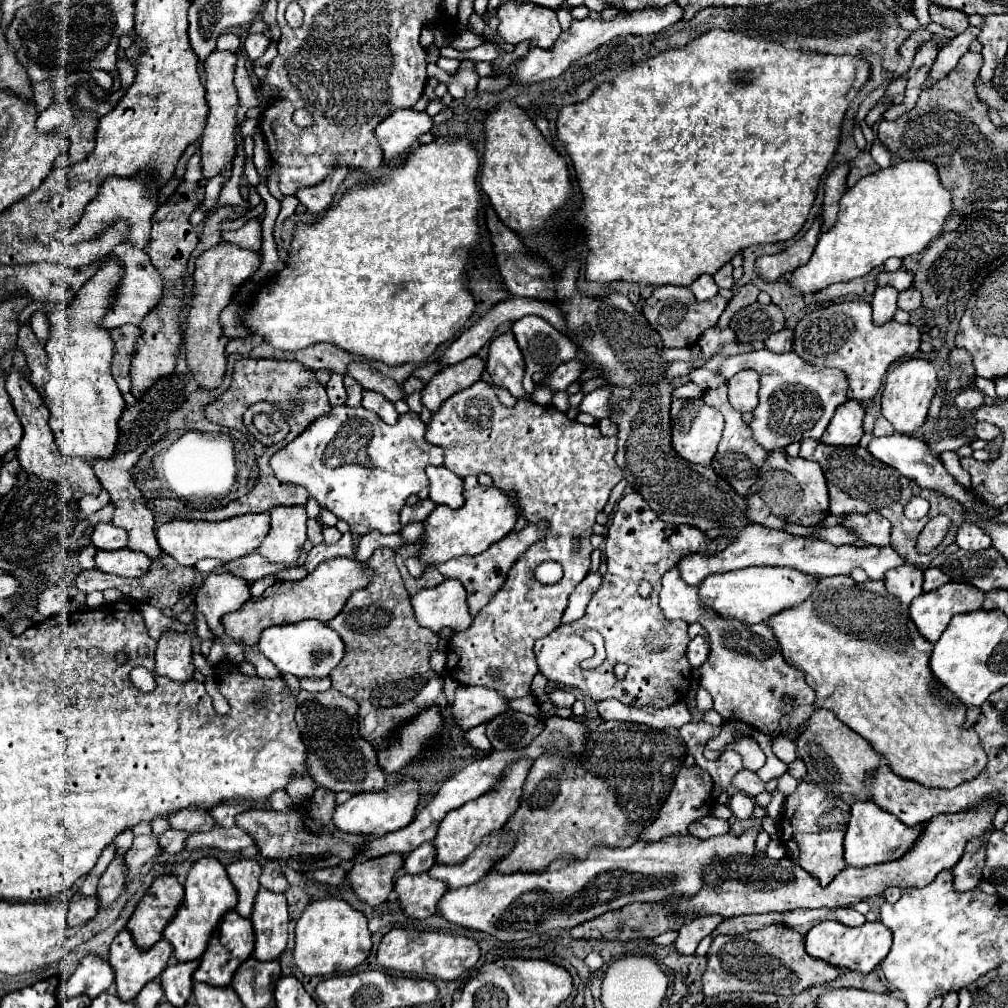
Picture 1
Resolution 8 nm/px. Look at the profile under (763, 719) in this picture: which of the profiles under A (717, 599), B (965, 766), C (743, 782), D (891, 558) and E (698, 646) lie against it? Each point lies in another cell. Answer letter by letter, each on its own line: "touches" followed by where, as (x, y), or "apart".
A: touches (723, 616)
B: touches (791, 664)
C: apart
D: touches (684, 579)
E: touches (709, 652)

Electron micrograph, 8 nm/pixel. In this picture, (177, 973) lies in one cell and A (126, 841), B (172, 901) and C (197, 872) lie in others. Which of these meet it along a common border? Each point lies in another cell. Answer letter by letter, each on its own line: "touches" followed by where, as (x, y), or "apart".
A: apart
B: apart
C: touches (188, 961)

